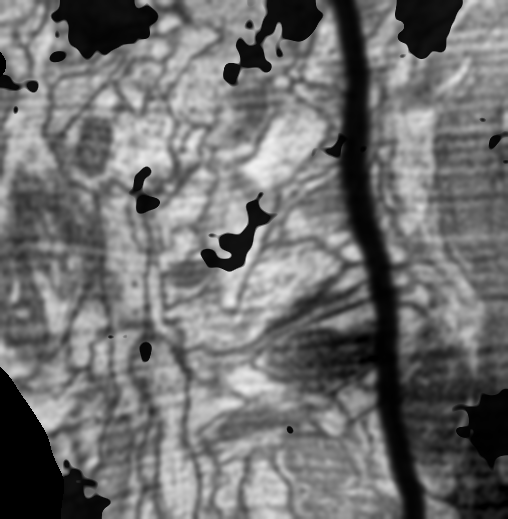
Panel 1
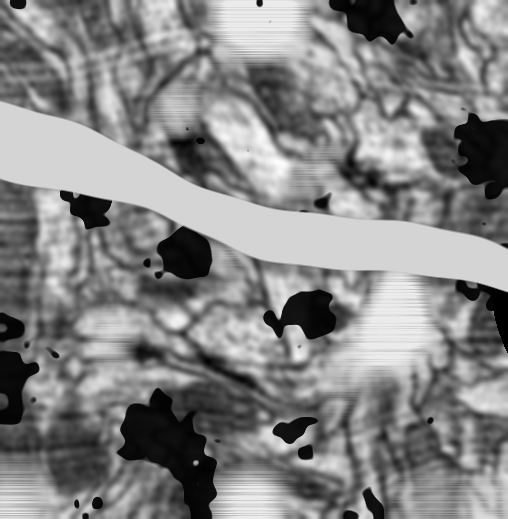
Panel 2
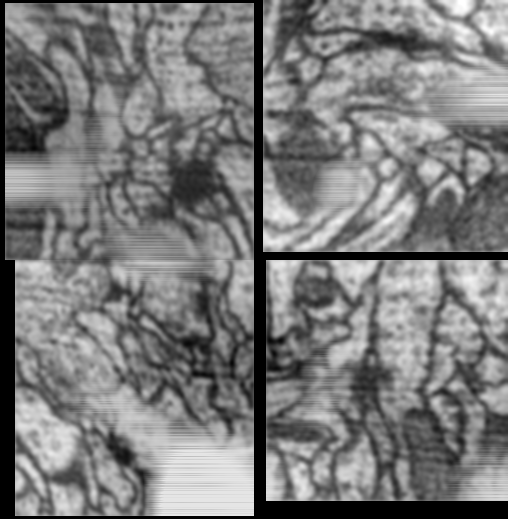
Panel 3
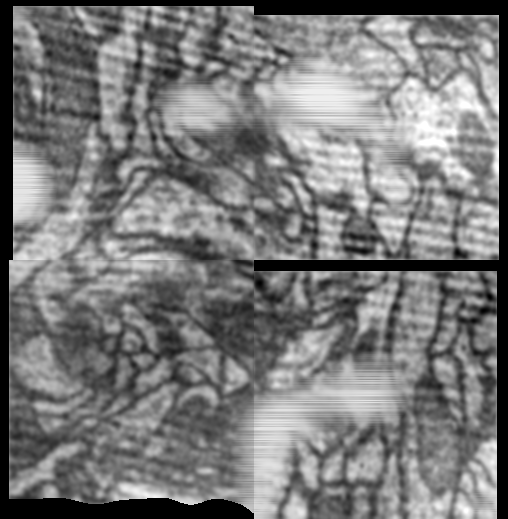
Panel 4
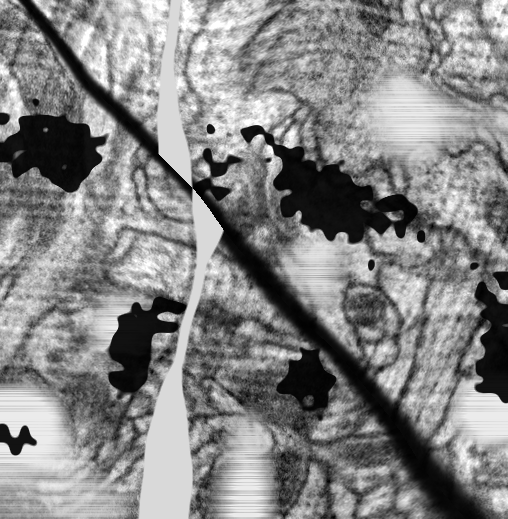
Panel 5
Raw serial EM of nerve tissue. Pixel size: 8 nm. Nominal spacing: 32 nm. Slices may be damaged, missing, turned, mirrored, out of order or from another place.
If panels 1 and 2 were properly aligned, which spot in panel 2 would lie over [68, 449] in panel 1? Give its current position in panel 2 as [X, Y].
[468, 431]

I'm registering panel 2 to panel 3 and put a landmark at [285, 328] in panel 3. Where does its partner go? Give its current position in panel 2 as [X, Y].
[307, 355]

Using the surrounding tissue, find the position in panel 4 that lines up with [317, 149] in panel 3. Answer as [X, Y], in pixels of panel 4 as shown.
[88, 332]

